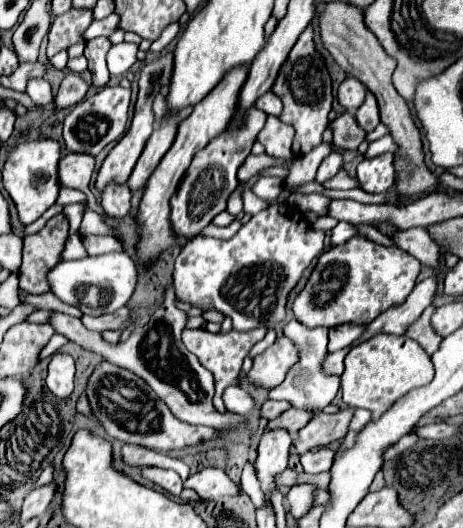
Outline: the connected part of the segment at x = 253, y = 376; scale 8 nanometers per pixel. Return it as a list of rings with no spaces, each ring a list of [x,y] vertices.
[[[277,338],[277,342],[263,354],[253,358],[253,368],[247,374],[249,382],[265,388],[275,388],[283,382],[287,370],[297,362],[297,348],[289,338]]]

